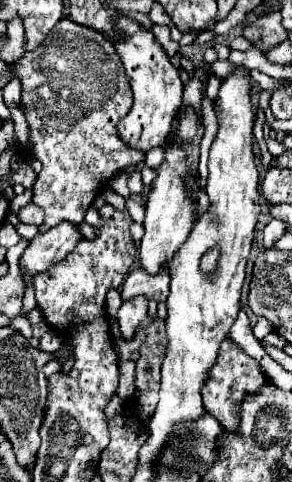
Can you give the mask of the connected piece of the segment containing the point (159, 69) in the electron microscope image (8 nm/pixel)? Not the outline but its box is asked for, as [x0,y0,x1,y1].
[115,16,183,152]

